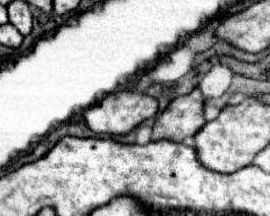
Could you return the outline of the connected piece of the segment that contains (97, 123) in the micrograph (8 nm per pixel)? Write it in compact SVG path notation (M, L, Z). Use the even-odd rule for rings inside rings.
M118 91L106 95L100 103L86 109L84 119L94 133L128 135L142 121L154 117L156 111L158 101L154 97L132 91Z

